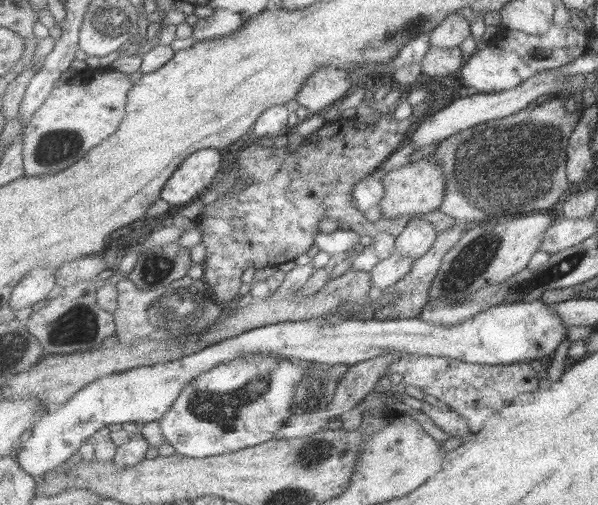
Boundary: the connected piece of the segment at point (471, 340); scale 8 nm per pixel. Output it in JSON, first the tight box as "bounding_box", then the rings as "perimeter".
{"bounding_box":[16,299,567,478],"perimeter":[[[543,299],[531,302],[514,302],[513,304],[498,304],[487,310],[482,310],[464,321],[454,325],[436,325],[421,317],[396,318],[396,319],[369,319],[361,320],[350,318],[341,320],[335,324],[324,324],[320,326],[313,319],[297,322],[278,322],[262,326],[249,332],[240,334],[227,340],[219,341],[203,350],[191,352],[183,358],[162,362],[151,366],[137,367],[127,372],[112,374],[107,378],[101,378],[82,388],[69,402],[60,405],[45,413],[31,430],[26,438],[20,443],[16,452],[16,459],[22,465],[23,470],[35,478],[45,477],[50,470],[55,470],[64,465],[69,458],[79,453],[79,448],[88,440],[92,440],[94,434],[109,424],[125,424],[128,422],[155,422],[160,421],[180,397],[185,386],[193,382],[195,378],[205,372],[209,372],[222,364],[233,362],[242,356],[252,354],[276,354],[281,358],[293,360],[315,361],[326,363],[328,366],[336,364],[359,364],[389,354],[390,352],[403,352],[409,354],[420,354],[421,356],[444,356],[463,362],[483,365],[510,365],[523,360],[539,360],[547,362],[555,350],[567,340],[567,323],[563,322],[560,314],[555,310],[554,303],[545,302]]]}

